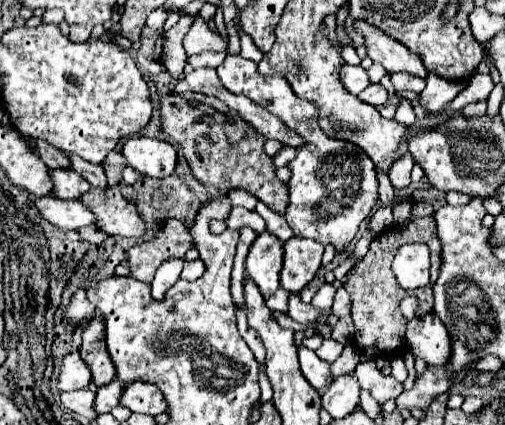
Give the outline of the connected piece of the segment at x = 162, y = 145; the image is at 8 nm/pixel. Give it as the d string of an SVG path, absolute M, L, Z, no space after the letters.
M129 137L121 151L139 175L167 179L177 163L177 151L171 143L151 137Z

